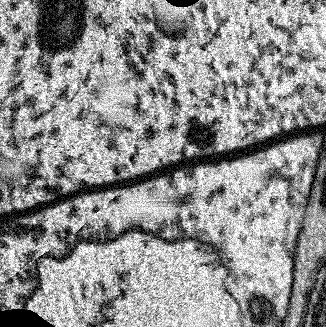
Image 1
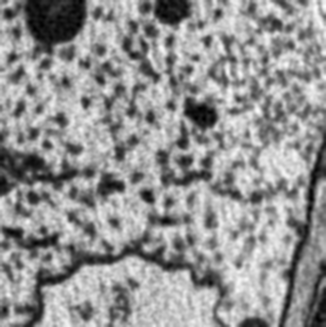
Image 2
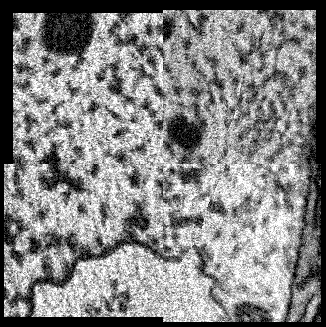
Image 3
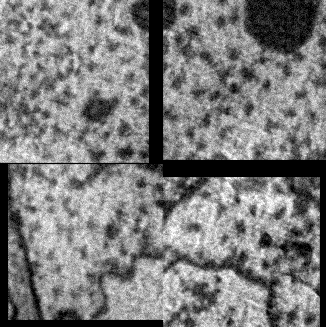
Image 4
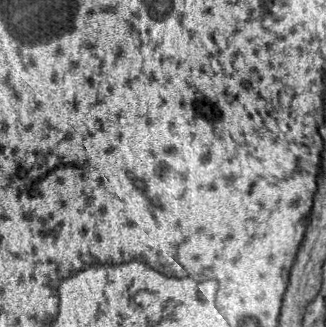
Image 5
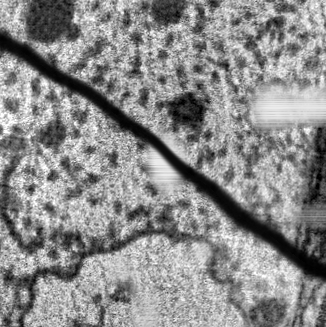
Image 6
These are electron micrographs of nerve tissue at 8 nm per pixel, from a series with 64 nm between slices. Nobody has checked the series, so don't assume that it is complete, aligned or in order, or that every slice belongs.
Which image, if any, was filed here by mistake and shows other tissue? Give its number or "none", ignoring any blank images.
none

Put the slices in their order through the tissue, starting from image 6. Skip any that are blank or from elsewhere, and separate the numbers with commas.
6, 3, 1, 2, 4, 5

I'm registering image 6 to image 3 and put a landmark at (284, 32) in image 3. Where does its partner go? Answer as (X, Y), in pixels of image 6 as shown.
(282, 40)

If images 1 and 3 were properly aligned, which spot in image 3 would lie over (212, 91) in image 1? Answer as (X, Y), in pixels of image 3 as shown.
(198, 94)

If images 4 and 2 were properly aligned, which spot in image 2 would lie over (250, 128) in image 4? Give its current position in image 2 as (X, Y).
(83, 126)

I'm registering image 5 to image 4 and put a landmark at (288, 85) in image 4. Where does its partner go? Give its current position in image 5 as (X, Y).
(32, 76)

